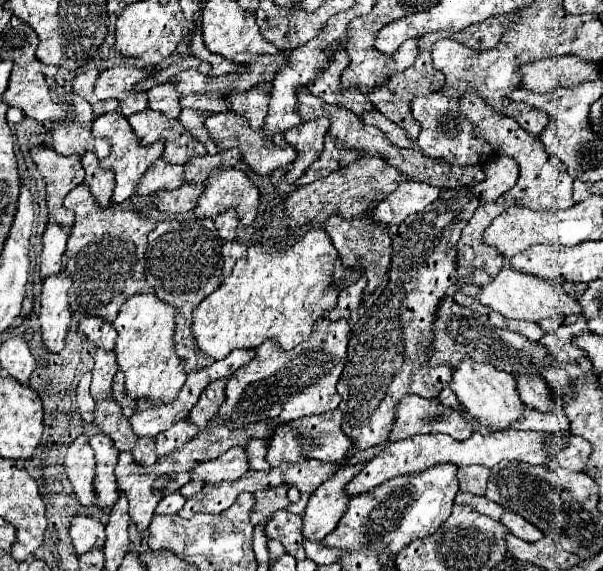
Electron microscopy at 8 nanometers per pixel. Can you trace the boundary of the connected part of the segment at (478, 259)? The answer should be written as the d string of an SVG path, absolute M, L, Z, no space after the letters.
M499 198L497 202L491 204L483 204L477 208L477 212L473 214L473 218L469 220L469 224L463 228L461 240L459 240L459 290L465 296L477 296L479 294L479 286L471 286L471 282L463 282L461 278L467 278L467 274L471 274L471 270L487 270L487 274L491 274L491 278L495 278L495 274L503 268L503 256L499 254L499 250L491 248L491 246L483 246L483 232L485 228L493 222L495 216L499 216L505 208L509 208L511 204L505 204L503 198Z

